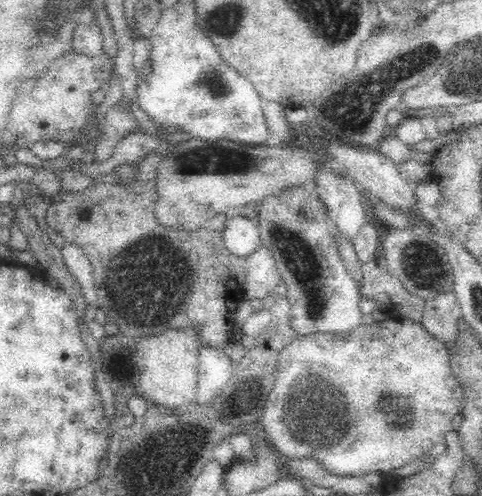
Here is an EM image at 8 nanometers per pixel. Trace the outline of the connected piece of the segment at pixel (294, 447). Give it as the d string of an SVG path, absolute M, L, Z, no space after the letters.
M388 317L384 321L363 322L361 327L354 327L347 333L310 333L306 336L294 335L275 357L274 382L268 392L256 433L266 440L278 456L291 458L308 458L314 460L323 470L334 476L356 476L362 473L385 474L418 459L426 450L437 443L444 442L446 434L451 432L451 423L462 412L465 405L458 379L451 367L450 355L442 344L432 338L418 323L406 317Z

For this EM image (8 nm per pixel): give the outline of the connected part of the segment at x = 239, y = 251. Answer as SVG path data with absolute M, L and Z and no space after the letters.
M244 212L229 214L223 230L223 245L240 261L253 255L262 246L256 222L247 218Z

